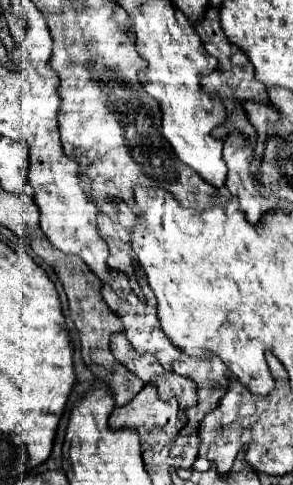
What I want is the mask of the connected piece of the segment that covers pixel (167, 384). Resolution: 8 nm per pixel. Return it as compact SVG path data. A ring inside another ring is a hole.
M163 371L163 377L159 377L159 381L155 381L159 397L163 401L177 397L179 407L187 409L191 405L195 405L197 395L195 395L195 383L189 377L181 377L173 371Z

